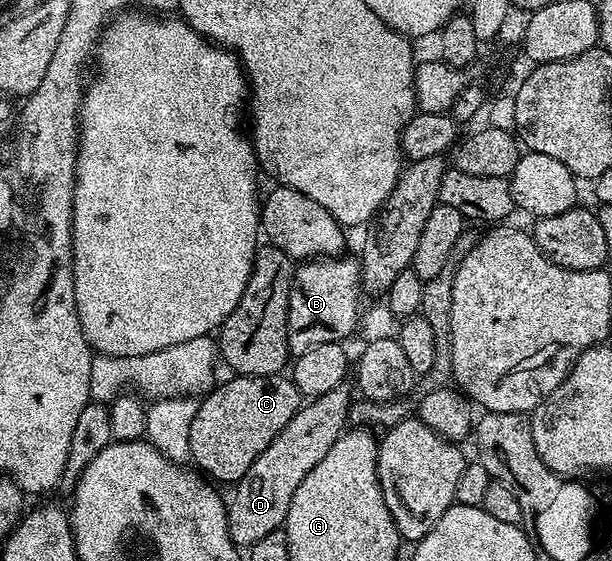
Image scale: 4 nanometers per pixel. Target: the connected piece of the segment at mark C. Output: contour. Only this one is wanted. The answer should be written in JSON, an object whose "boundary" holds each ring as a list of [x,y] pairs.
{"boundary":[[[283,373],[277,375],[235,375],[228,383],[220,382],[214,389],[202,396],[197,417],[193,417],[193,425],[189,425],[189,456],[190,462],[195,462],[204,476],[212,475],[216,479],[214,482],[228,483],[234,485],[238,483],[245,473],[249,473],[249,465],[265,453],[269,441],[289,425],[289,421],[301,406],[301,396],[295,387],[295,383]]]}

